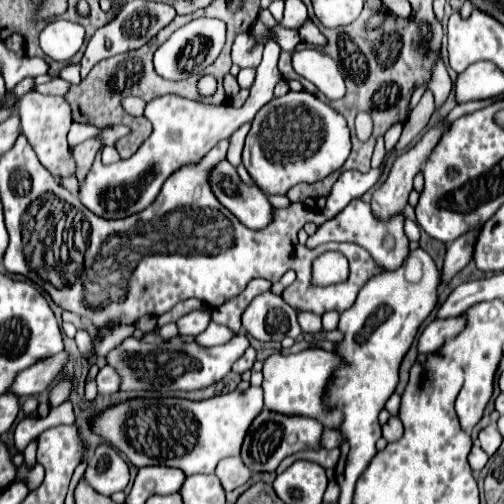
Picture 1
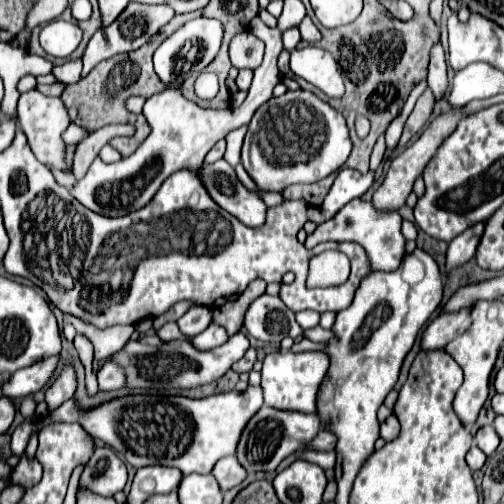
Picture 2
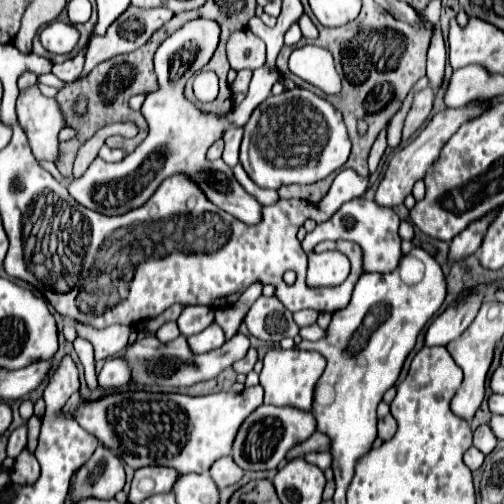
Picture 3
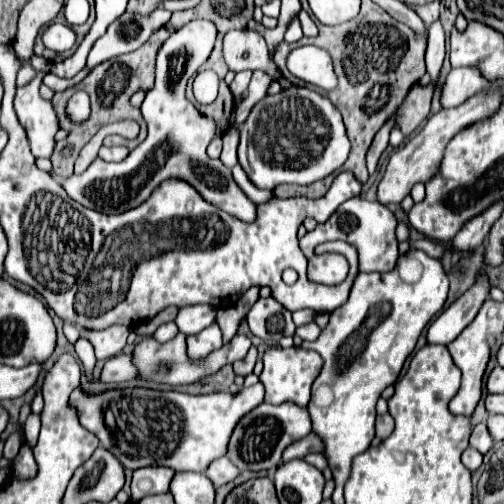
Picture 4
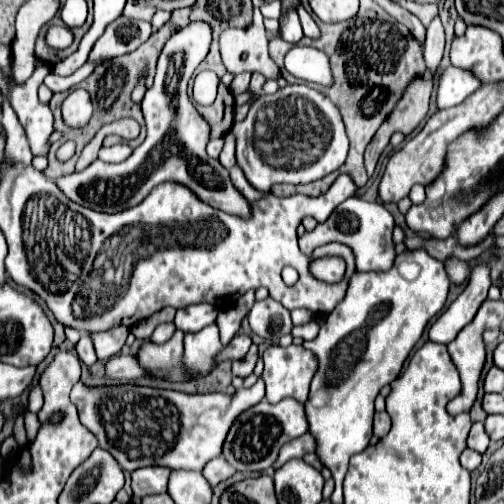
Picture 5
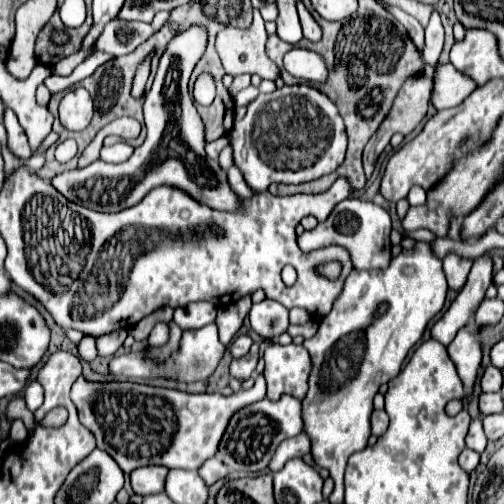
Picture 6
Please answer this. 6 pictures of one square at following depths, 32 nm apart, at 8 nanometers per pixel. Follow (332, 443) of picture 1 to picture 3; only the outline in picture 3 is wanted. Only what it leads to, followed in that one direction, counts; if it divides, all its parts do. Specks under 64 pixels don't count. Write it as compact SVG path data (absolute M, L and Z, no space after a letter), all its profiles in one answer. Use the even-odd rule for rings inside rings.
M316 432L306 444L300 444L300 448L294 448L288 458L296 458L296 456L304 456L306 452L328 452L330 450L330 438L322 432Z

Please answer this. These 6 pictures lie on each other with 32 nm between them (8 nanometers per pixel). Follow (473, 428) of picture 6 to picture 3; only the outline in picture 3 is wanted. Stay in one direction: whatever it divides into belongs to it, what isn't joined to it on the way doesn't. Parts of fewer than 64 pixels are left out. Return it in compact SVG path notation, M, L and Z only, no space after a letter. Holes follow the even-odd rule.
M478 426L476 432L474 432L474 446L484 452L484 454L490 454L498 444L498 438L492 434L492 428L490 426Z

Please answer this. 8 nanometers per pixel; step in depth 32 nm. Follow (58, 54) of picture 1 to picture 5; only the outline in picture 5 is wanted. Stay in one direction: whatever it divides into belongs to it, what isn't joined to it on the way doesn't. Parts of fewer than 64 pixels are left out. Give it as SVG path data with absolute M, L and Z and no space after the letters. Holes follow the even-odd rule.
M64 24L62 26L50 26L48 32L46 32L46 44L54 50L66 50L70 48L74 42L74 36L70 32L70 28L66 28Z

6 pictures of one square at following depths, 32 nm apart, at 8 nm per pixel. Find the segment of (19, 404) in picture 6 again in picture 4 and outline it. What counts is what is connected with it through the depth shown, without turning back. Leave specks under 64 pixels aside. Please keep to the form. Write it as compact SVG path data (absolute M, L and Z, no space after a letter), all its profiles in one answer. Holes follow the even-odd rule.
M30 414L28 420L24 422L24 432L26 432L26 444L30 448L34 448L36 440L38 440L38 432L40 432L40 416Z

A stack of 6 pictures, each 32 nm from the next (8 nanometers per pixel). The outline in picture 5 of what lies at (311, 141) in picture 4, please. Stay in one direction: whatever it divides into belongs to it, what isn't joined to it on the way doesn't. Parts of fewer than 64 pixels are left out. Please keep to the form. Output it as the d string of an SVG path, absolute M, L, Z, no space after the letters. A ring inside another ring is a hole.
M304 84L286 86L286 88L280 88L276 94L260 96L260 100L252 104L246 120L236 122L232 126L232 132L236 134L238 166L248 176L248 182L252 182L254 188L260 188L260 190L270 190L274 184L282 184L282 182L308 184L308 182L320 180L330 172L338 170L348 156L348 136L344 132L344 124L338 108L330 102L330 98L326 98L318 90L312 90Z

